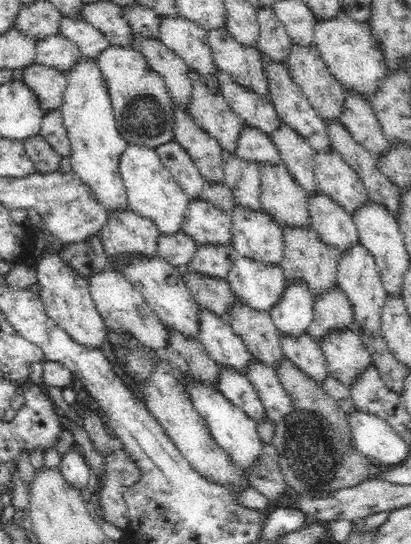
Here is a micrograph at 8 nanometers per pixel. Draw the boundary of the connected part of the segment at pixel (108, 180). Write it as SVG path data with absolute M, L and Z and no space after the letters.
M81 57L79 63L66 74L67 87L62 95L63 114L71 143L72 172L91 188L93 196L105 206L107 213L129 208L124 179L119 171L121 153L129 143L123 140L115 121L108 84L96 59Z

